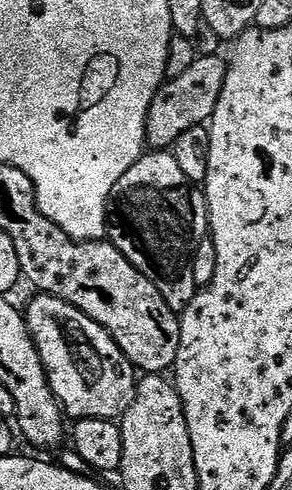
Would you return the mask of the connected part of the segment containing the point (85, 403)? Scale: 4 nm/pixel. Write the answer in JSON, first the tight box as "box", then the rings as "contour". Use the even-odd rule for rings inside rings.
{"box":[25,293,137,420],"contour":[[[36,293],[34,297],[35,299],[25,306],[27,327],[43,361],[43,367],[55,393],[55,398],[63,407],[66,417],[71,420],[81,418],[118,419],[129,409],[135,399],[137,371],[131,361],[121,352],[118,344],[111,339],[111,333],[108,330],[101,328],[101,324],[89,320],[89,316],[85,316],[85,312],[73,308],[73,304],[55,298],[51,294]]]}

